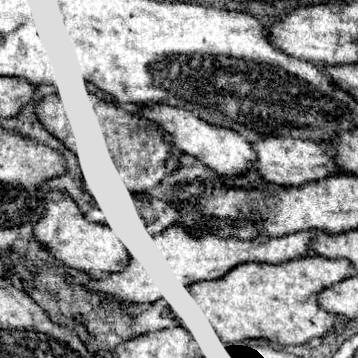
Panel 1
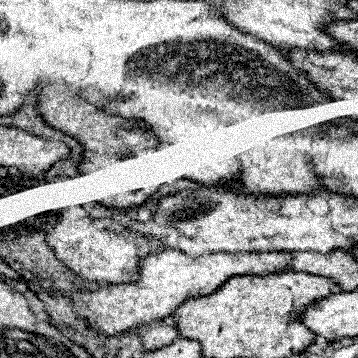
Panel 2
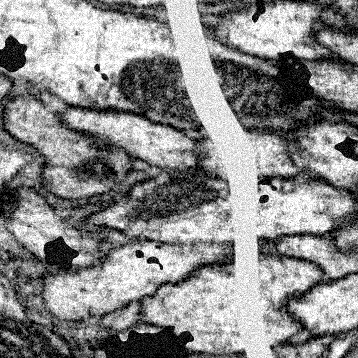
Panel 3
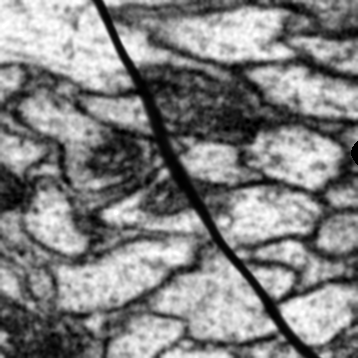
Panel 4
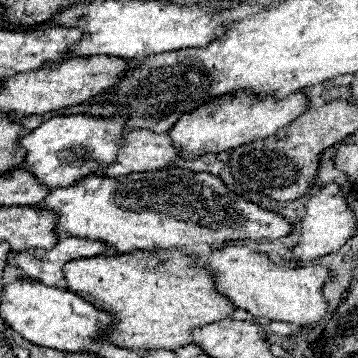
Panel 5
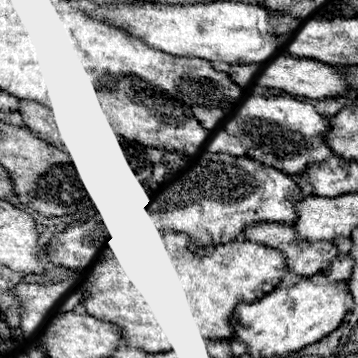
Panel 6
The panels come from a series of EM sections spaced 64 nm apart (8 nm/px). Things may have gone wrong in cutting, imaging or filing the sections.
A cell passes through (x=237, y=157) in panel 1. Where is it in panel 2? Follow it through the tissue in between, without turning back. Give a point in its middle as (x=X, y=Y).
(x=186, y=129)

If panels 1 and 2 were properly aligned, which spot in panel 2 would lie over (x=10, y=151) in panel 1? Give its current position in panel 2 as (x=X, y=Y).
(x=23, y=143)

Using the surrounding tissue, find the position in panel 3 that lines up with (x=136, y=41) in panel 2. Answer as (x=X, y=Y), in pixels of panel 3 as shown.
(x=129, y=51)

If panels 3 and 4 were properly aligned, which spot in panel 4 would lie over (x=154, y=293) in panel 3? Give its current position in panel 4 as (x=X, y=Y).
(x=177, y=284)

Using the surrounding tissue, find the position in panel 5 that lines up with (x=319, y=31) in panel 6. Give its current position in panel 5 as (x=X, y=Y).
(x=38, y=42)

